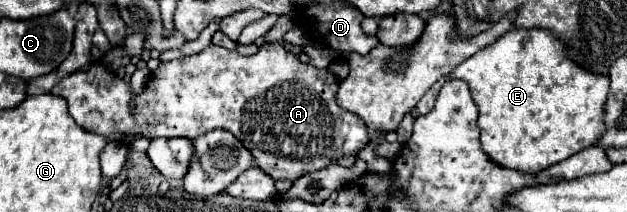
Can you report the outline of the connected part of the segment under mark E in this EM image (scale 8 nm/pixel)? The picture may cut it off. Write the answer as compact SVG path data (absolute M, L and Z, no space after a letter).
M543 29L507 31L495 43L465 59L465 63L451 71L447 79L463 79L469 83L471 95L479 107L481 149L493 163L505 169L515 169L521 173L539 173L587 147L597 145L597 141L607 131L603 117L609 93L609 77L591 75L589 71L575 67L575 63L567 59L563 43L559 43L555 35Z

